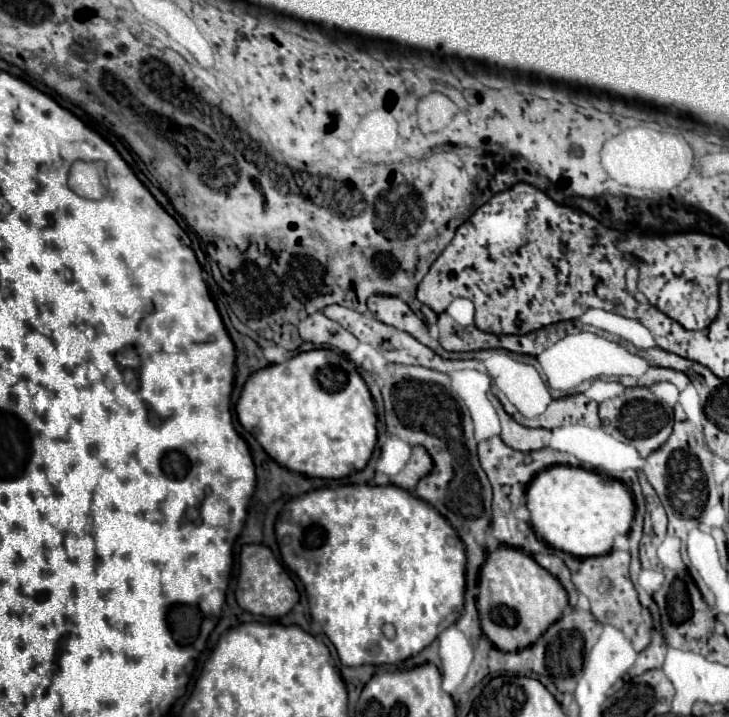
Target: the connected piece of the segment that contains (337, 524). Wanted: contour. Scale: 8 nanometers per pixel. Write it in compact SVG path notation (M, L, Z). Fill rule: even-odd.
M345 485L309 491L283 507L275 531L283 563L301 579L311 597L313 621L317 617L317 623L337 647L339 659L347 667L405 661L429 647L463 611L465 545L437 509L401 487ZM383 625L395 627L391 639L385 637Z

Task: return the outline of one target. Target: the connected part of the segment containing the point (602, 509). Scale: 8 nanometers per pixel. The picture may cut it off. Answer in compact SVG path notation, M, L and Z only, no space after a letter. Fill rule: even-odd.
M553 465L537 473L527 491L527 509L531 511L535 535L553 549L561 549L573 557L599 557L609 553L613 539L629 533L635 515L635 503L627 485L569 465Z

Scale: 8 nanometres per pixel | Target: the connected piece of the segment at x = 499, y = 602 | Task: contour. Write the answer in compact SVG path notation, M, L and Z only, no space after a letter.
M497 547L481 567L477 609L487 639L501 651L519 651L533 645L563 615L567 591L531 555L513 547Z

